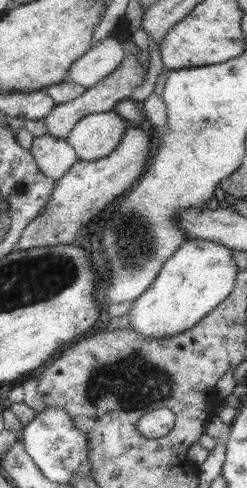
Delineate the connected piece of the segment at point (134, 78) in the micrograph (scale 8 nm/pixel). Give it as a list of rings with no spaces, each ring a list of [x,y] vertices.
[[[141,52],[136,55],[125,55],[120,65],[109,74],[108,77],[102,78],[95,86],[88,88],[78,98],[69,102],[55,105],[50,109],[50,113],[43,119],[42,123],[46,128],[46,135],[66,139],[71,129],[88,114],[108,112],[113,110],[120,100],[130,99],[131,93],[144,81],[144,75],[147,73],[148,62],[141,62],[138,58]]]

